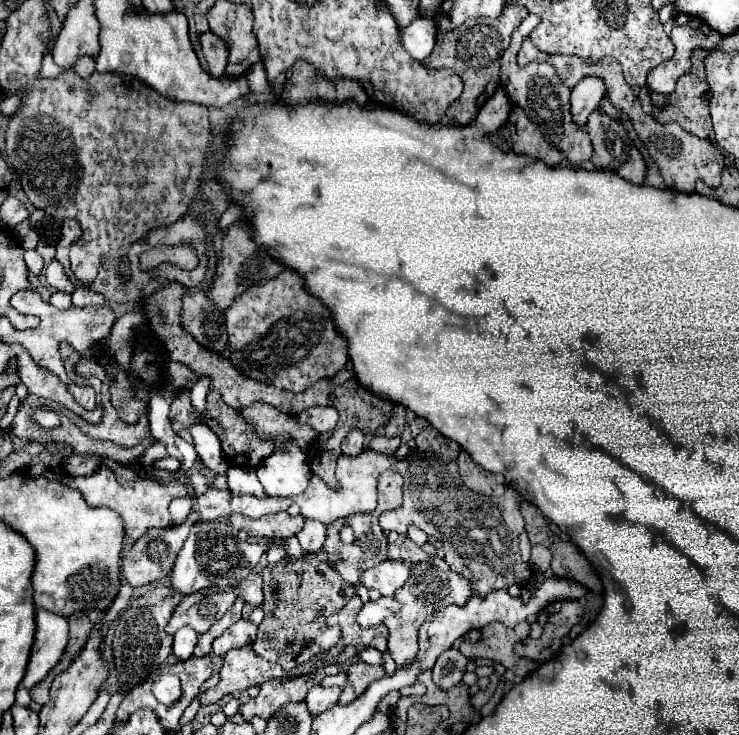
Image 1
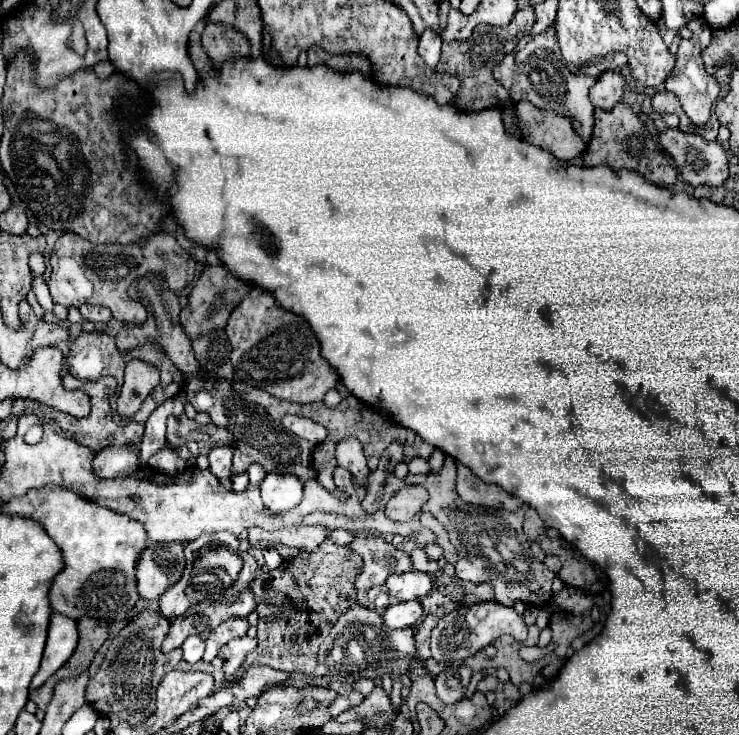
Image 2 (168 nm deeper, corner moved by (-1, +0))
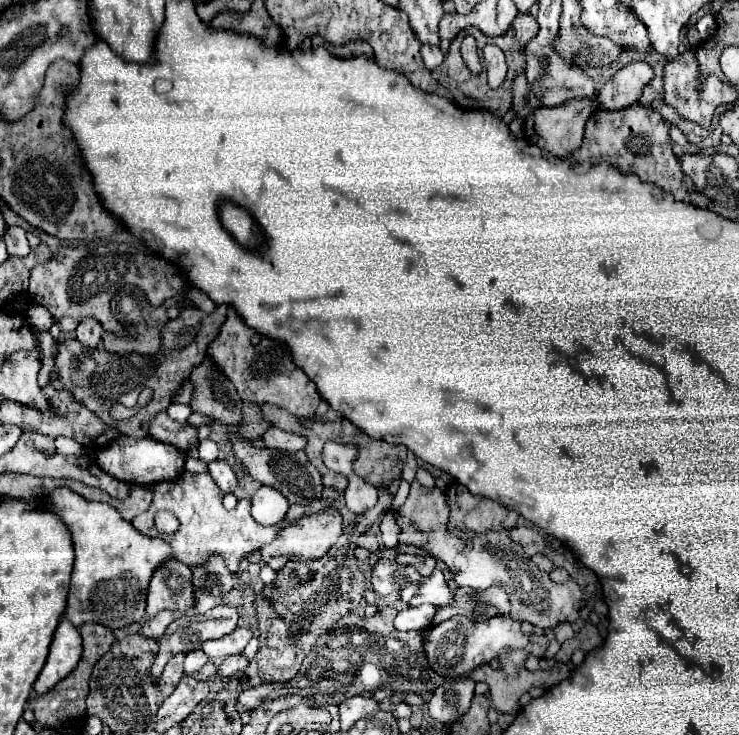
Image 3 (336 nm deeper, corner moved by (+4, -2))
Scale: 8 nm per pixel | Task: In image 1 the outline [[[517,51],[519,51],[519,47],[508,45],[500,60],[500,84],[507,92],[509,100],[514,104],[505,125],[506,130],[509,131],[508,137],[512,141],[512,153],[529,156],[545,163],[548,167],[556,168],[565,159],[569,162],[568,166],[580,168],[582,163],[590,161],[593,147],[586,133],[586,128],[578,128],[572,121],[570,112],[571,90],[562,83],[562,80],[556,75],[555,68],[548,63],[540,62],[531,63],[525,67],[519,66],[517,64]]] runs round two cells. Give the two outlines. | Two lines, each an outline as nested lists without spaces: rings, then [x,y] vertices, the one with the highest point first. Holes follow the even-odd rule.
[[[508,45],[507,50],[502,53],[500,60],[500,84],[507,92],[509,100],[514,106],[521,107],[527,114],[527,118],[534,123],[535,127],[539,128],[547,142],[551,144],[557,151],[564,156],[564,159],[569,162],[568,166],[572,168],[580,168],[582,163],[590,161],[593,154],[593,147],[589,139],[586,128],[578,128],[572,121],[570,112],[570,93],[571,90],[562,83],[562,80],[556,75],[555,68],[548,63],[531,63],[525,67],[517,64],[517,51],[519,47]]]
[[[514,106],[506,121],[505,128],[512,141],[512,153],[529,156],[548,167],[558,167],[564,156],[547,142],[542,132],[527,118],[521,107]]]

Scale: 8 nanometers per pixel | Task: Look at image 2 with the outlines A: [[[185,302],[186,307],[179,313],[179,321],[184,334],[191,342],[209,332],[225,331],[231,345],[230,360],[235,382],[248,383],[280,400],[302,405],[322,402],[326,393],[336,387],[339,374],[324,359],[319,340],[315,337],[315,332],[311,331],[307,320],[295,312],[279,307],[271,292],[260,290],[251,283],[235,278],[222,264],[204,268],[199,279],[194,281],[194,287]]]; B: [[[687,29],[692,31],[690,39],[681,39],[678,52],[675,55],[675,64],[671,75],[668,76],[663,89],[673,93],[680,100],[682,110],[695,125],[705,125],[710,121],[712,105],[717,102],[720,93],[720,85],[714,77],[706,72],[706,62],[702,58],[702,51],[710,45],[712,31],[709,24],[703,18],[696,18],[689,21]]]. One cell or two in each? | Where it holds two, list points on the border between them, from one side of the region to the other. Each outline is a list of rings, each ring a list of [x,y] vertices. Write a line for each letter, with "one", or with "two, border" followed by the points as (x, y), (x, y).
A: two, border (253, 286), (239, 300), (239, 303), (229, 314), (223, 328), (224, 330)
B: one

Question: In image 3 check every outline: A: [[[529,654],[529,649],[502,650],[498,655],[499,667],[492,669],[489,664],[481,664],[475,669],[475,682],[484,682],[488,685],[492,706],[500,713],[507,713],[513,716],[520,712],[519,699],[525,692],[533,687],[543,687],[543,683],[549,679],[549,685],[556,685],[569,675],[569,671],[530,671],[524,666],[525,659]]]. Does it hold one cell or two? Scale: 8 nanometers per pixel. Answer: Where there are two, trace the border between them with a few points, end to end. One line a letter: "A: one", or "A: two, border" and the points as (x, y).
A: one

